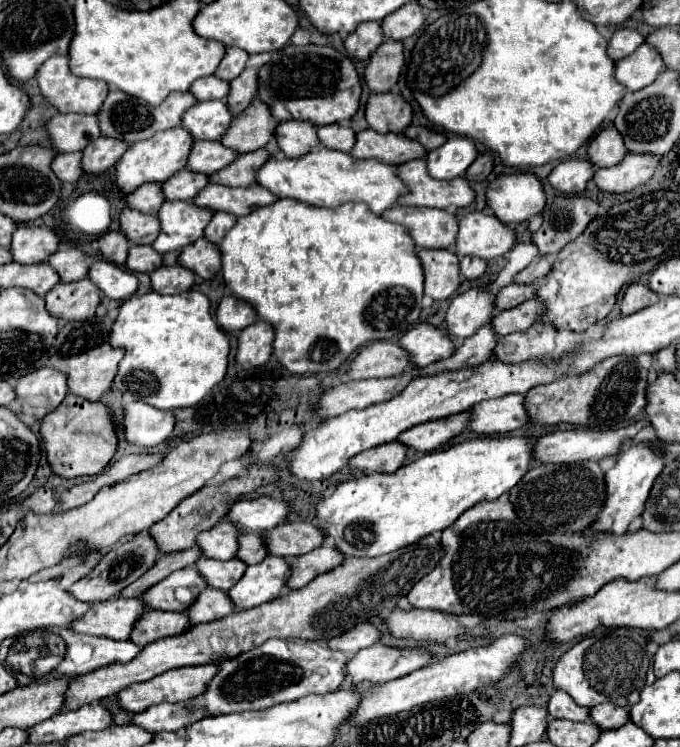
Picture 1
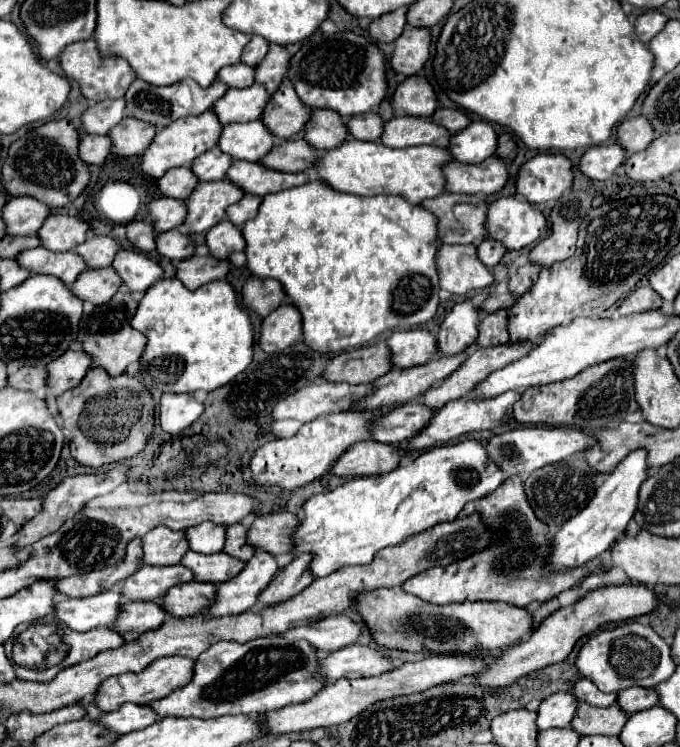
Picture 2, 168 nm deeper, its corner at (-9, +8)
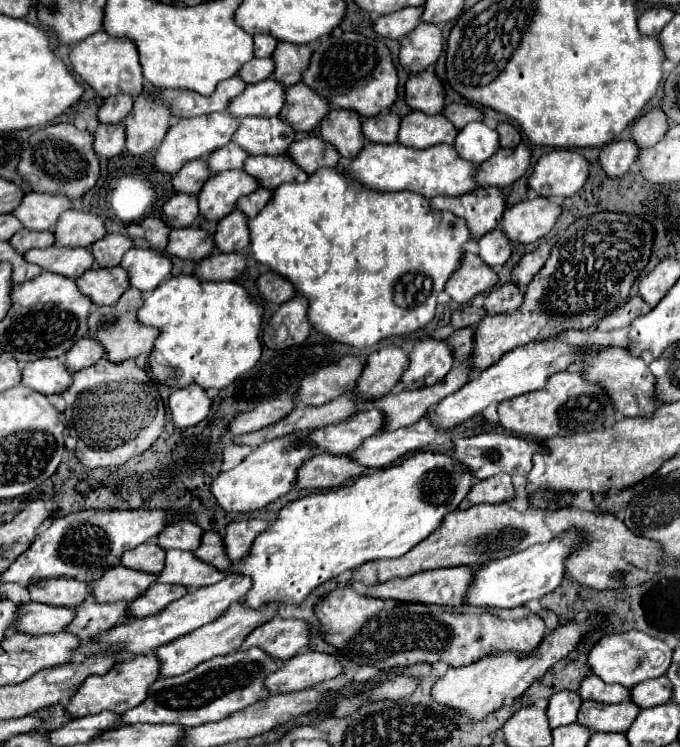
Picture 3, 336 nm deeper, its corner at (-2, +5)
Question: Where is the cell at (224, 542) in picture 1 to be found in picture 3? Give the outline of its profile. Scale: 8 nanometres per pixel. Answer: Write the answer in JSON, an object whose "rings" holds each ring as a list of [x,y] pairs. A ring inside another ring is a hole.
{"rings":[[[180,520],[176,524],[166,526],[160,536],[158,536],[158,544],[168,550],[168,548],[178,548],[178,550],[186,550],[186,552],[196,552],[196,548],[200,546],[200,540],[204,536],[204,530],[190,522],[190,520]]]}

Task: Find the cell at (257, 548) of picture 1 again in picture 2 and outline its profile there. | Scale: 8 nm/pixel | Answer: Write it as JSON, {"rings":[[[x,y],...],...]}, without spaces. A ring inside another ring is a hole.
{"rings":[[[241,523],[227,525],[223,553],[231,555],[231,557],[237,557],[243,563],[247,563],[255,555],[255,549],[251,549],[247,545],[247,527],[245,525],[241,525]]]}

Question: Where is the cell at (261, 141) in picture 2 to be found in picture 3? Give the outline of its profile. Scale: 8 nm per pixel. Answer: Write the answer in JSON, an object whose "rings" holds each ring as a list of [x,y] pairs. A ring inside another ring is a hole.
{"rings":[[[280,116],[272,118],[240,118],[240,128],[234,132],[232,142],[244,148],[250,156],[278,156],[282,154],[294,140],[294,130],[280,120]]]}

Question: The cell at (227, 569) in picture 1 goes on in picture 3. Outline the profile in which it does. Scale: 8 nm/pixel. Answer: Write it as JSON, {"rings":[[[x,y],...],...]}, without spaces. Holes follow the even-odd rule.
{"rings":[[[166,550],[166,566],[158,576],[158,582],[180,584],[186,588],[200,588],[220,582],[226,572],[216,570],[210,564],[198,560],[192,552],[176,552]]]}

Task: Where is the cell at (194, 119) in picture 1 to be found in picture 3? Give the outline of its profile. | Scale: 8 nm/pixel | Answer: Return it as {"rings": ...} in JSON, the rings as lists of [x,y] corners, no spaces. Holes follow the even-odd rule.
{"rings":[[[268,78],[256,84],[248,84],[242,94],[230,100],[226,112],[234,118],[244,116],[278,116],[284,106],[284,86]]]}

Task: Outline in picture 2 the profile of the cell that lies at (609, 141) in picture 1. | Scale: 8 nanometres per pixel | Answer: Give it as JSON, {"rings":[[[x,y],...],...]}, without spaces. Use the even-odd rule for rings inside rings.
{"rings":[[[645,115],[627,119],[619,125],[617,135],[619,135],[619,145],[623,145],[629,153],[637,153],[649,147],[647,143],[647,133],[649,133],[649,143],[655,139],[655,129],[651,125],[651,119]]]}

